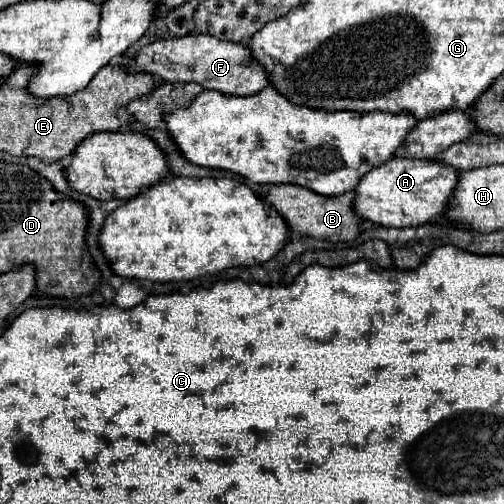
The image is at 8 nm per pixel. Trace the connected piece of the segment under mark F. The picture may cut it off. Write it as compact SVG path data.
M189 34L181 38L155 40L143 46L127 64L129 72L147 72L163 82L195 82L205 90L215 90L227 96L249 96L269 86L267 72L251 58L243 44L229 44L205 34Z

